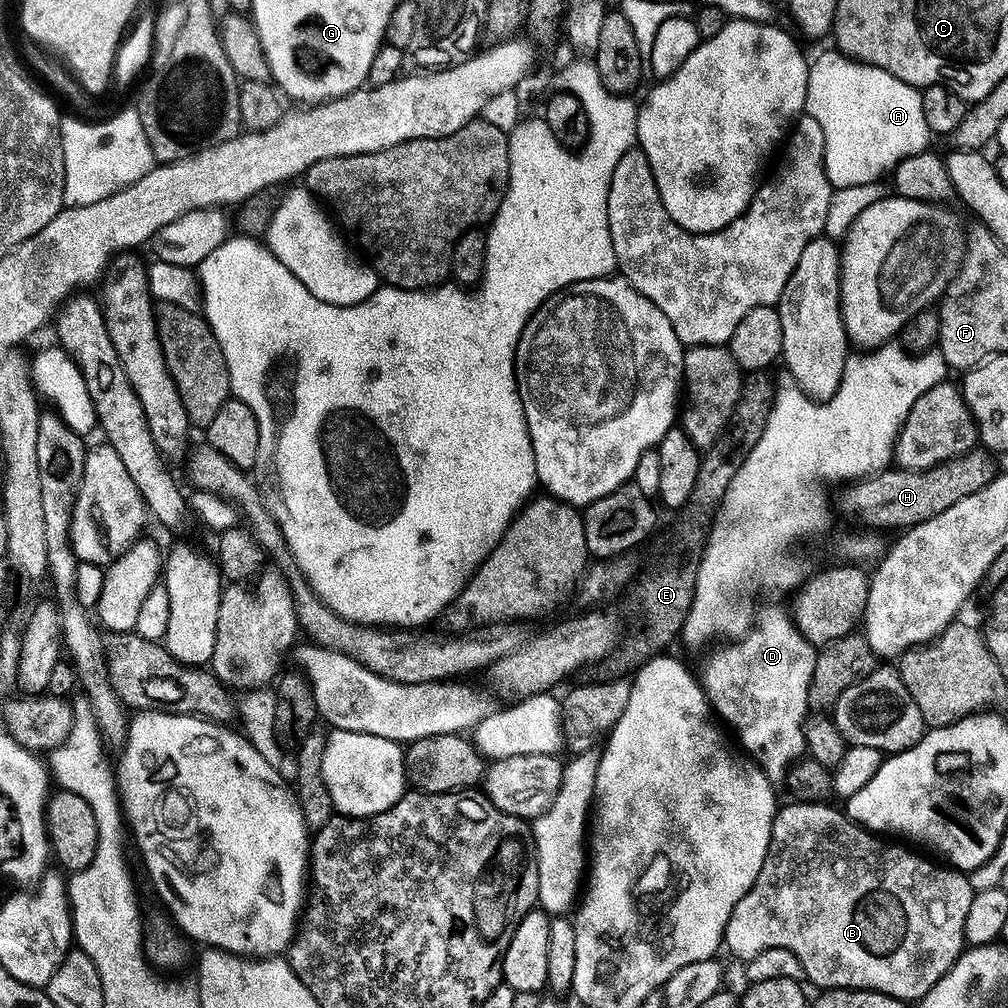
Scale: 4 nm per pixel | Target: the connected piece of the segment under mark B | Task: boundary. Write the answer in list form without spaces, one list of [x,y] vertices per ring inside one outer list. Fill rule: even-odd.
[[[803,802],[804,804],[788,804],[777,811],[772,823],[772,837],[770,846],[766,850],[766,862],[762,862],[762,870],[758,870],[758,878],[754,878],[754,886],[742,894],[742,902],[734,906],[730,918],[724,927],[722,941],[725,949],[729,948],[740,962],[747,962],[756,955],[771,947],[782,947],[790,950],[802,964],[804,980],[807,983],[817,984],[817,989],[831,990],[833,988],[869,988],[872,992],[885,992],[905,1002],[918,1002],[942,977],[948,973],[950,966],[954,966],[957,958],[966,951],[964,927],[966,914],[970,914],[970,902],[974,895],[974,887],[965,873],[951,867],[939,868],[931,864],[924,856],[911,852],[900,842],[887,844],[887,839],[877,833],[869,832],[861,824],[855,824],[843,811],[831,808],[828,802]]]

